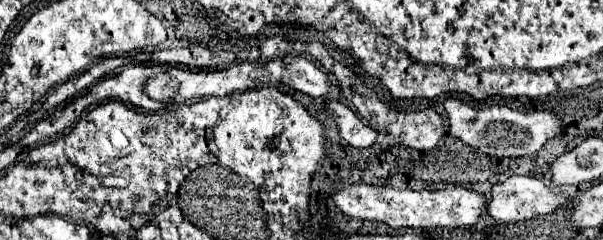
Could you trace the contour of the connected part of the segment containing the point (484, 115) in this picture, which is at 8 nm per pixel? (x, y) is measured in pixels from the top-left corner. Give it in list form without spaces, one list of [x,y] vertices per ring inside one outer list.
[[[457,98],[445,100],[445,110],[449,118],[449,134],[473,148],[483,150],[489,156],[511,156],[511,158],[531,156],[539,152],[551,138],[563,134],[565,130],[563,122],[549,110],[517,112],[507,106],[491,106],[475,110]]]

